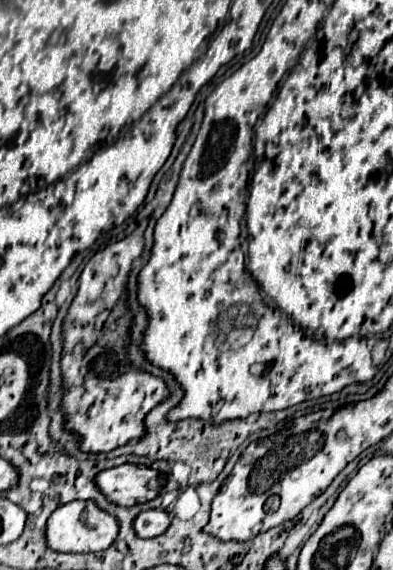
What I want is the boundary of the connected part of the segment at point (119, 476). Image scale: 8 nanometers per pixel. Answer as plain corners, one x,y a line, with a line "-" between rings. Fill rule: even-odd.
124,463
120,467
112,467
98,473
96,485
108,497
108,501
122,507
132,507
152,501
160,495
160,485
152,485
158,483
158,479
160,473
152,467

